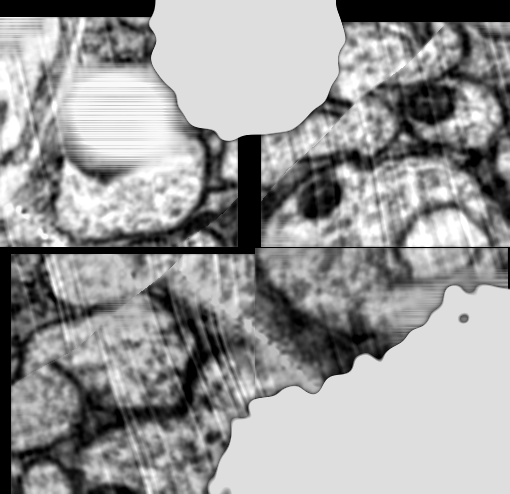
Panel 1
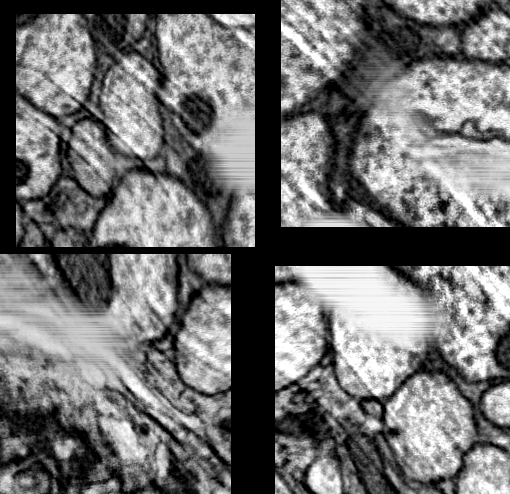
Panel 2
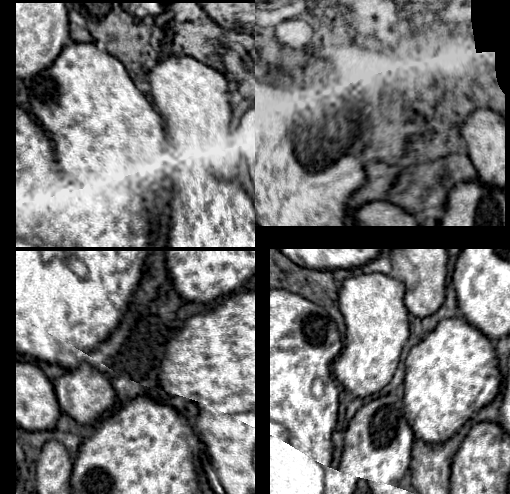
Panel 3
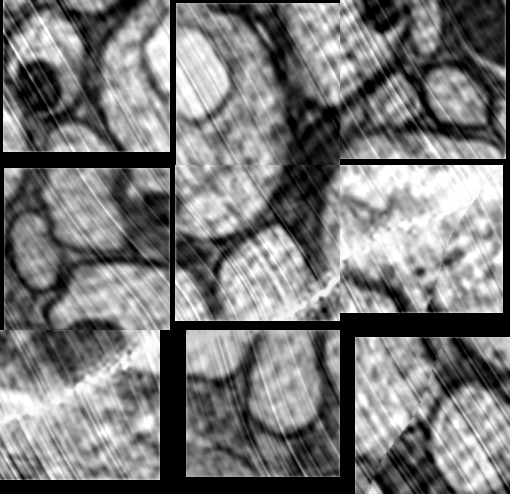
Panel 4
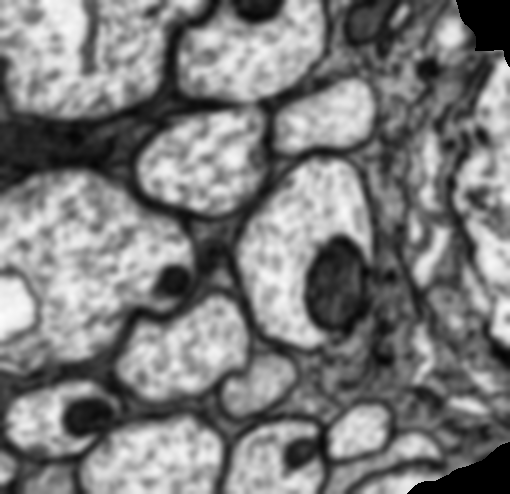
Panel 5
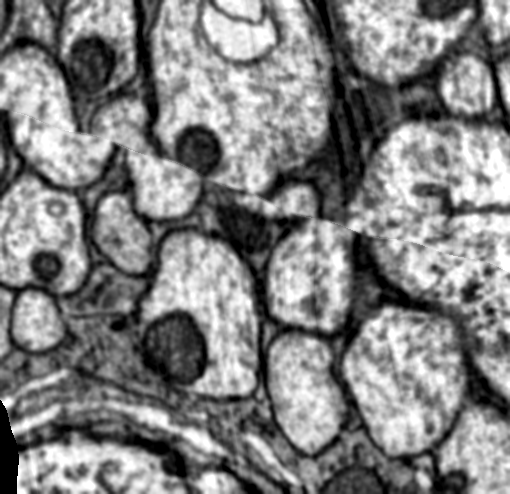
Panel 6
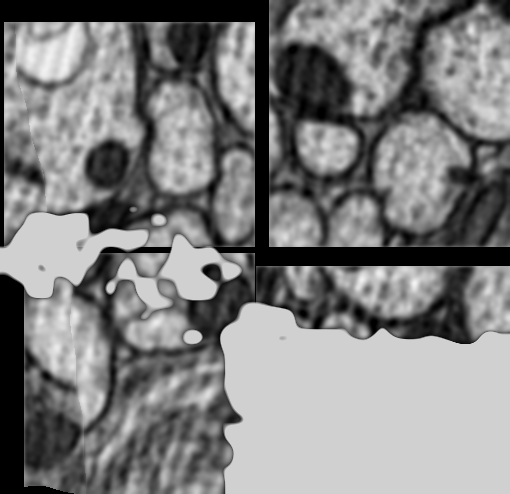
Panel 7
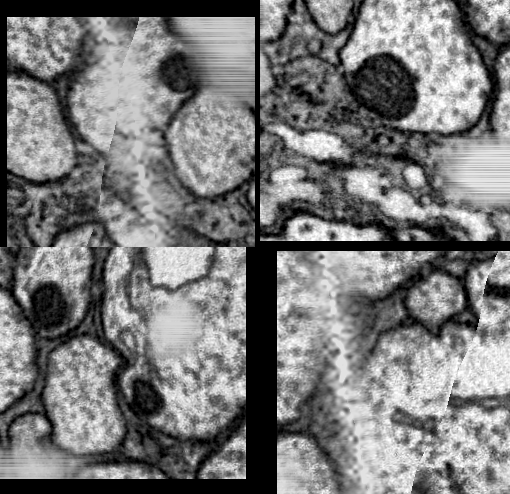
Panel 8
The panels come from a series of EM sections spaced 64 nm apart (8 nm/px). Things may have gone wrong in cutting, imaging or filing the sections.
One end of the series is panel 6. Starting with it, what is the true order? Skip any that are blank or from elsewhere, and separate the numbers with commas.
6, 7, 2, 1, 4, 3, 8, 5

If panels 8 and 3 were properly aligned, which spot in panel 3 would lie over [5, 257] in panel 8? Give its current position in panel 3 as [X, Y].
[416, 467]

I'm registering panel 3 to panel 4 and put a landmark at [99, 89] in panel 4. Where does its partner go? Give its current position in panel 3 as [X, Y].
[336, 430]

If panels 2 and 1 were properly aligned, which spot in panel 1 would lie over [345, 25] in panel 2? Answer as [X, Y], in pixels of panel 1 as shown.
[354, 316]

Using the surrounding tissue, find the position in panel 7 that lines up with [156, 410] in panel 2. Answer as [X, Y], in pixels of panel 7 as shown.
[136, 440]

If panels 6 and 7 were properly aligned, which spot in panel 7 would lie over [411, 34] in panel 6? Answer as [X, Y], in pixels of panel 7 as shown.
[387, 275]

